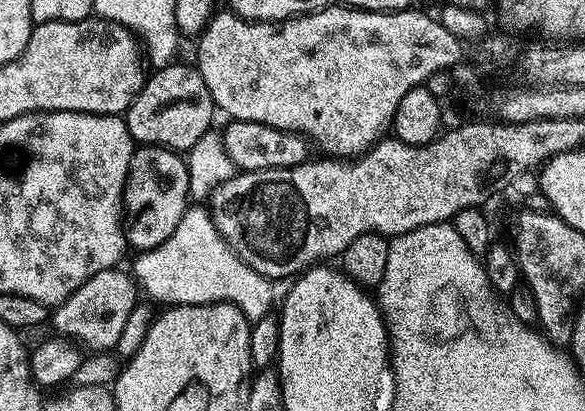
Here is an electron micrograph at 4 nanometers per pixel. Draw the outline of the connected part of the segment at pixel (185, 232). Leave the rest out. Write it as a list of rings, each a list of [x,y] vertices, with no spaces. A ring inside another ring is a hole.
[[[201,205],[187,207],[174,233],[163,245],[135,257],[131,266],[134,282],[150,300],[155,299],[161,305],[230,303],[247,321],[257,322],[274,308],[274,284],[230,249],[229,243],[218,233],[212,216],[203,208]]]

